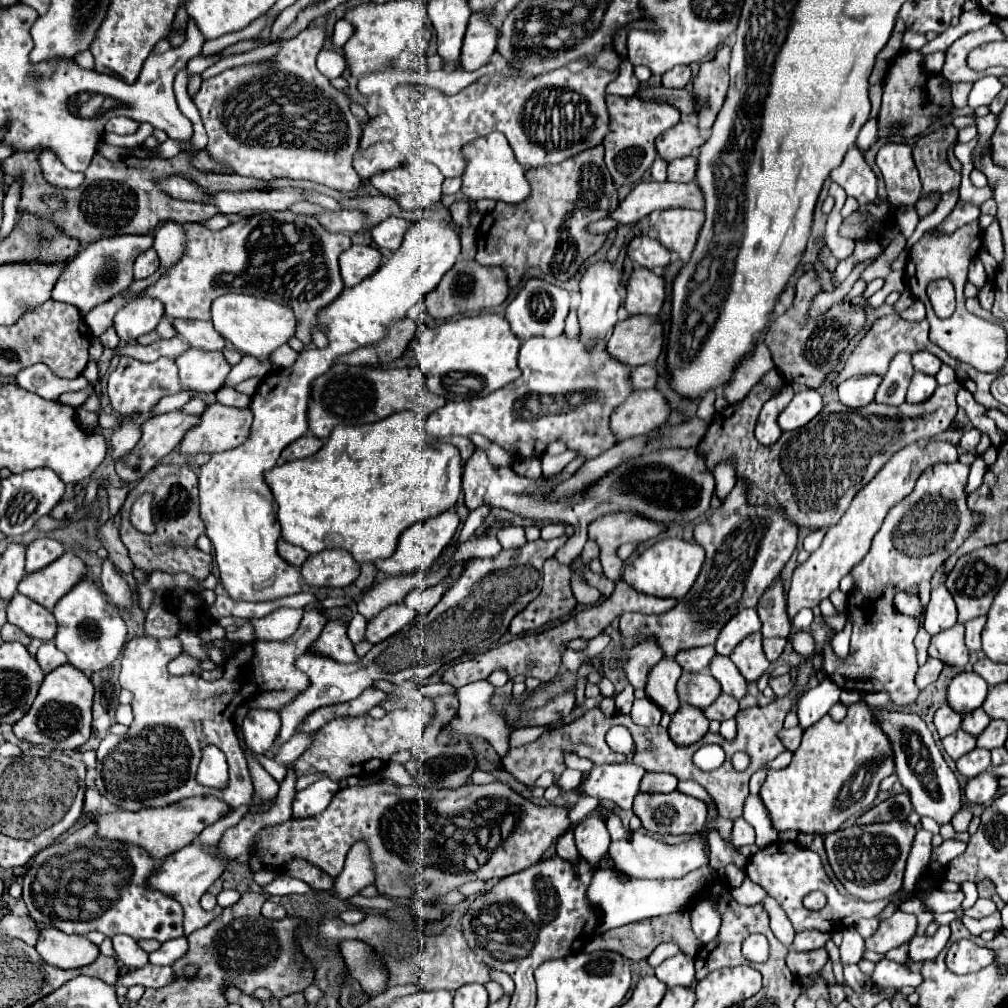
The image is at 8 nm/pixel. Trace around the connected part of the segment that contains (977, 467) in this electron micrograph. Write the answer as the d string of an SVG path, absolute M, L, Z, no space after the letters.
M977 457L975 463L971 465L971 473L969 473L969 479L967 479L967 487L965 487L965 493L967 495L971 495L981 485L983 475L985 475L985 469L987 469L987 465L983 463L981 457Z

